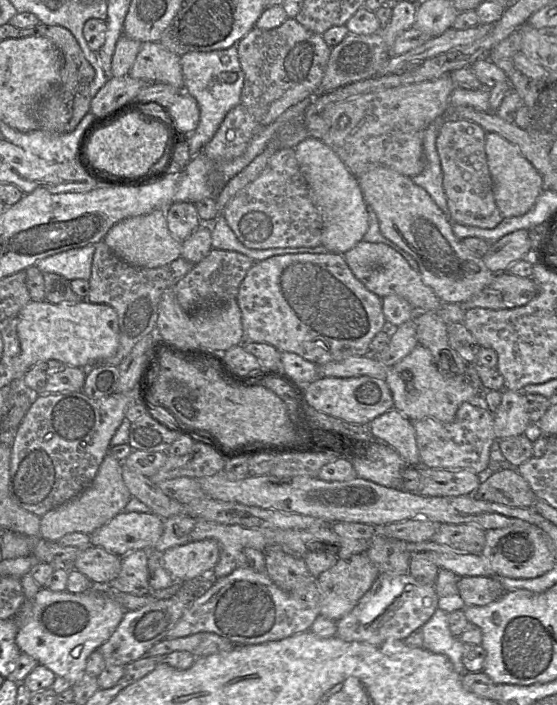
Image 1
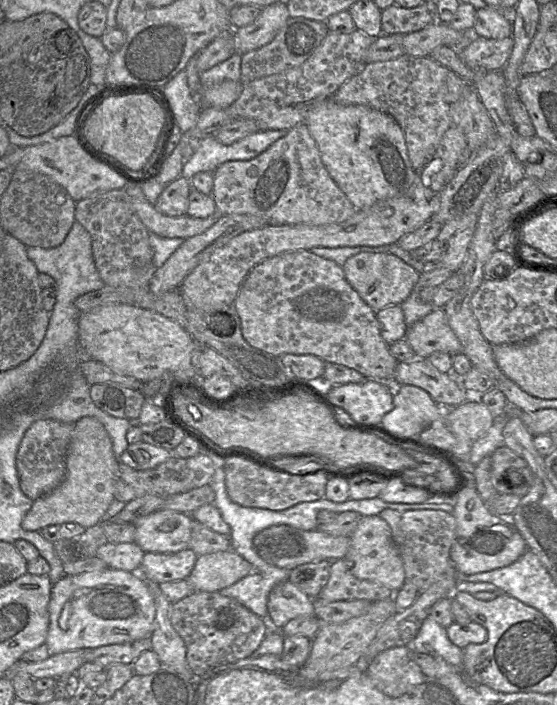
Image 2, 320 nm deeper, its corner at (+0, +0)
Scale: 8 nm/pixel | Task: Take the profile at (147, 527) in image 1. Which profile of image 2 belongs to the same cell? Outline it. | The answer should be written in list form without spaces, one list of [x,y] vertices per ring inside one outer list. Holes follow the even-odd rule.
[[[157,510],[136,519],[134,543],[145,553],[174,553],[189,548],[193,518],[173,510]]]

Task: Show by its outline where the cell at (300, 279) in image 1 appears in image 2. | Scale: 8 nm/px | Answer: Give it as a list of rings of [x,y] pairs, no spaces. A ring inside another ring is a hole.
[[[310,250],[288,251],[257,264],[243,281],[234,300],[244,339],[253,347],[274,356],[312,354],[325,362],[352,368],[366,378],[393,380],[398,360],[381,336],[376,312],[346,279],[343,267]]]

